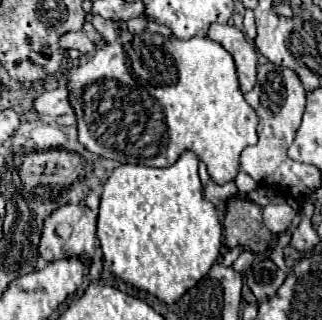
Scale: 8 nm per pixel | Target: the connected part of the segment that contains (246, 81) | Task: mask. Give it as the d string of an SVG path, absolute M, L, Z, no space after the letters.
M221 23L211 25L207 37L221 43L233 55L237 63L239 87L243 93L251 91L255 85L255 67L257 67L257 51L253 43L249 43L243 31L239 31L235 25L221 25Z

